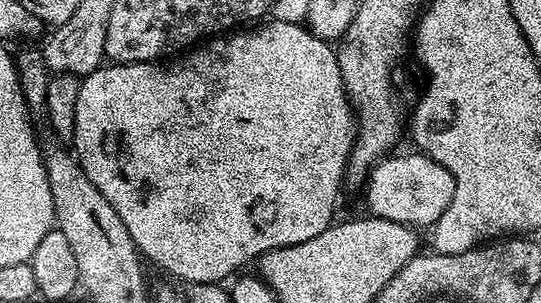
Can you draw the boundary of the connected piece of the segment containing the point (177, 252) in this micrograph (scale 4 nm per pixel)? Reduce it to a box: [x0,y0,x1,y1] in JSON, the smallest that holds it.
[71,19,356,286]

